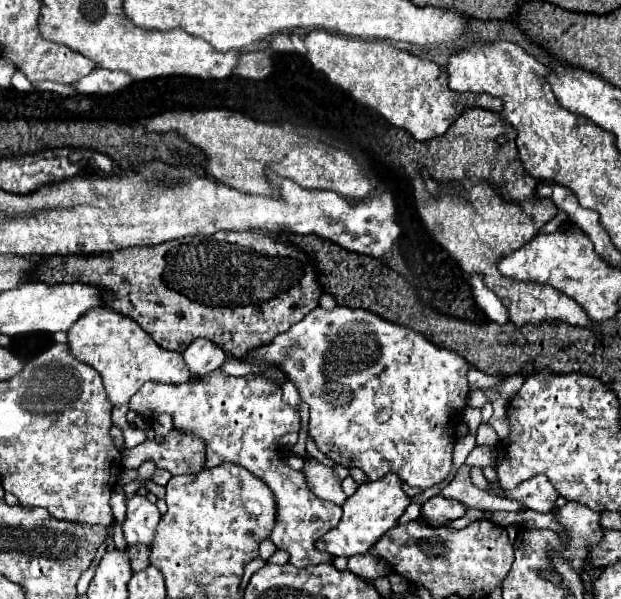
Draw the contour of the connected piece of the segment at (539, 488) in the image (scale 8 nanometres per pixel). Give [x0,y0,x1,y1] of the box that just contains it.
[486,476,558,512]

